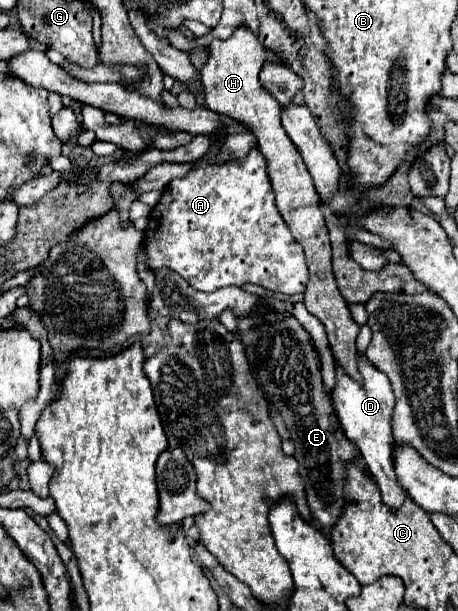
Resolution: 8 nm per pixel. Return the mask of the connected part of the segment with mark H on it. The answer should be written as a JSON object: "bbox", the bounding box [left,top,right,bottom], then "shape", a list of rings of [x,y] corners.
{"bbox":[201,28,361,380],"shape":[[[237,28],[227,40],[213,40],[207,48],[209,48],[209,60],[201,68],[205,106],[213,112],[225,114],[241,124],[247,124],[247,128],[257,138],[259,150],[265,156],[267,166],[269,166],[269,178],[273,184],[277,208],[283,220],[287,222],[289,230],[293,232],[295,240],[301,244],[307,258],[309,284],[307,284],[303,302],[307,310],[313,316],[317,316],[321,324],[325,326],[333,358],[341,364],[341,368],[351,378],[361,380],[361,374],[355,362],[357,358],[355,338],[359,334],[359,326],[353,322],[347,302],[337,290],[337,282],[331,272],[331,244],[329,244],[329,232],[327,232],[323,214],[319,210],[319,194],[301,160],[301,154],[297,152],[293,142],[287,138],[281,126],[281,104],[259,82],[259,72],[263,68],[263,62],[267,60],[267,50],[261,44],[259,36],[251,32],[251,28]]]}

